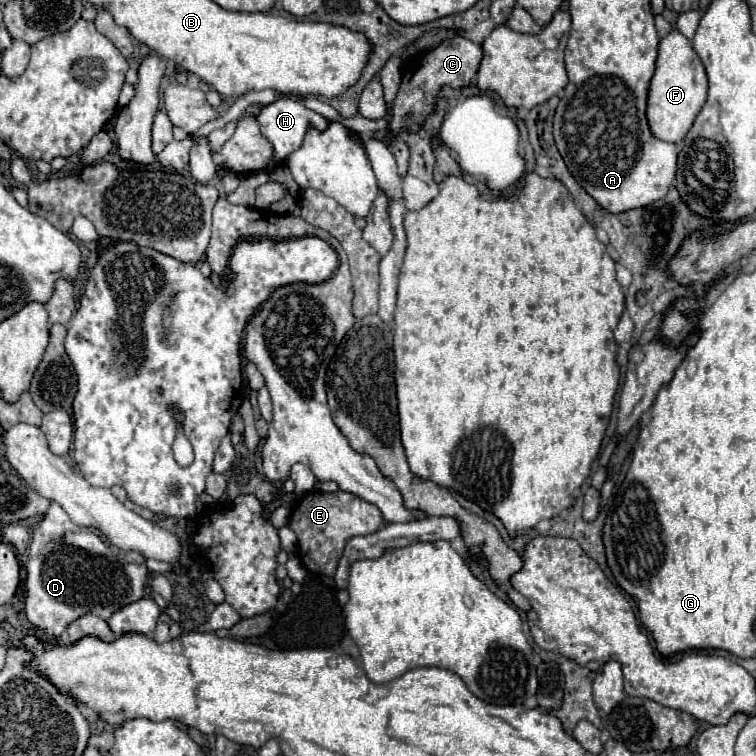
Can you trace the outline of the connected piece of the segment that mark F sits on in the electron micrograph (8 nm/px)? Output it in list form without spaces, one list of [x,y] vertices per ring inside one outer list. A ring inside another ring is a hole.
[[[674,29],[672,33],[660,39],[656,71],[648,87],[646,119],[648,119],[652,135],[668,143],[682,141],[686,131],[692,127],[694,117],[706,103],[706,93],[708,93],[708,79],[706,79],[702,61],[694,53],[690,41],[680,31]]]

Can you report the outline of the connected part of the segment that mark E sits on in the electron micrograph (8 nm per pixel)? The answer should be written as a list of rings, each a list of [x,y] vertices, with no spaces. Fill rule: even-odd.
[[[310,491],[308,495],[302,497],[288,523],[288,527],[298,537],[300,557],[304,559],[306,567],[314,573],[324,573],[328,577],[334,575],[346,541],[354,535],[376,533],[380,525],[382,525],[380,509],[348,491],[336,491],[336,493]]]

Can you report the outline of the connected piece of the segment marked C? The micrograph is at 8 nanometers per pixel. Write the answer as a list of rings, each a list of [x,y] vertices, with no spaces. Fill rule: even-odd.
[[[456,35],[448,41],[442,41],[438,47],[434,47],[428,55],[424,55],[424,59],[420,61],[420,67],[416,67],[412,71],[410,79],[404,79],[400,83],[398,95],[396,95],[392,109],[390,109],[390,127],[388,127],[390,133],[398,133],[400,129],[408,129],[408,125],[404,121],[406,115],[414,115],[410,119],[416,125],[422,125],[424,119],[434,113],[434,107],[436,107],[436,101],[438,101],[442,87],[450,85],[454,89],[462,89],[462,87],[470,85],[472,77],[478,71],[480,61],[482,61],[482,47],[478,43],[472,43],[470,39],[466,39],[462,35]]]

